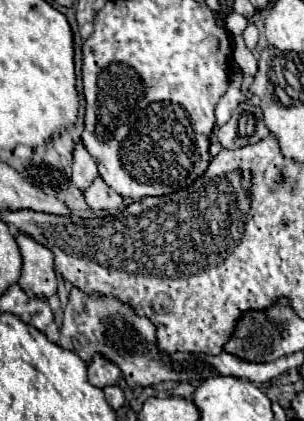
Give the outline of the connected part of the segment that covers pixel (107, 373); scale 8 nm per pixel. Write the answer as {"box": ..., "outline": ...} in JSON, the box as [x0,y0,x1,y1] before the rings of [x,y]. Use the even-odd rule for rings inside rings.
{"box":[88,354,120,388],"outline":[[[94,354],[92,362],[88,364],[88,380],[92,386],[98,386],[98,388],[104,388],[104,386],[110,386],[110,384],[116,384],[120,378],[120,368],[106,360],[102,354]]]}

